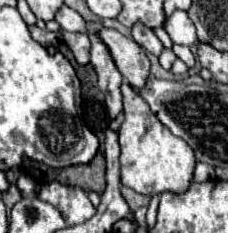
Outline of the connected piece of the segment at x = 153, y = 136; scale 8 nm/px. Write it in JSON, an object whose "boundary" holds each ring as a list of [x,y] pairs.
{"boundary":[[[122,83],[122,97],[124,97],[124,121],[118,133],[122,185],[148,195],[162,191],[174,193],[186,191],[196,165],[192,147],[184,139],[172,135],[172,131],[164,127],[156,115],[152,115],[148,103],[140,97],[140,93],[134,91],[128,83]]]}

